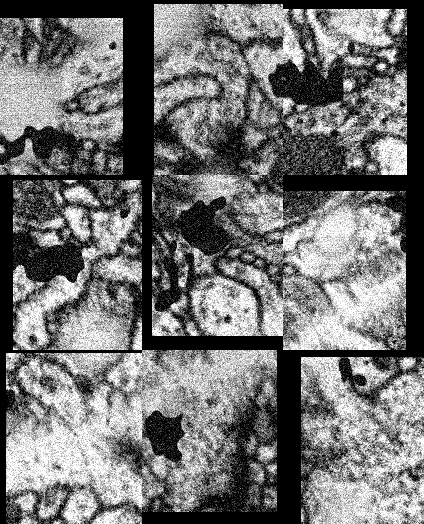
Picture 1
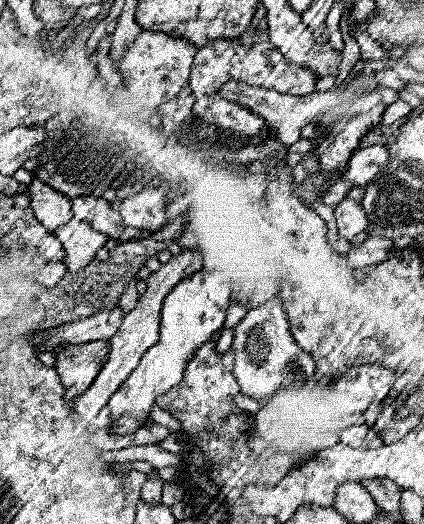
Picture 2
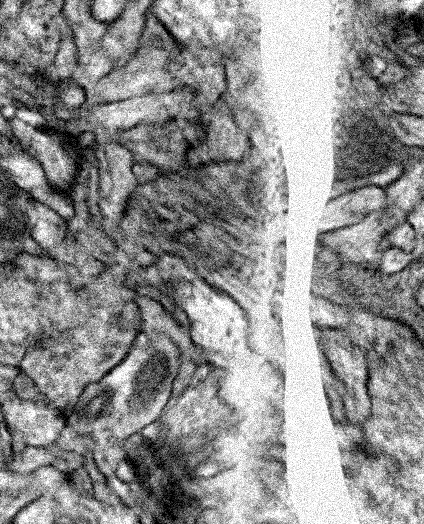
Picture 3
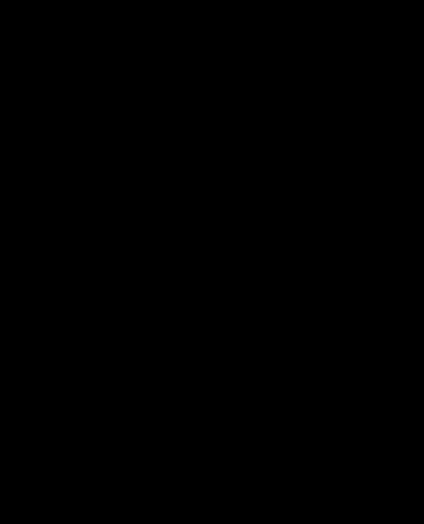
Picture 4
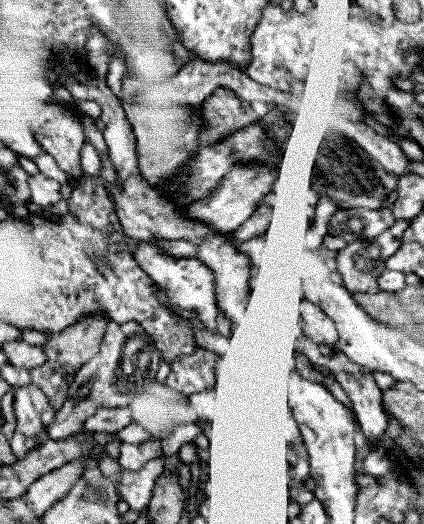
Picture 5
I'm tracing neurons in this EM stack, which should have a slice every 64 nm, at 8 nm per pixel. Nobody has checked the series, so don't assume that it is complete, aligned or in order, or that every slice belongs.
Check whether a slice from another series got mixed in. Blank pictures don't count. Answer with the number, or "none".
none

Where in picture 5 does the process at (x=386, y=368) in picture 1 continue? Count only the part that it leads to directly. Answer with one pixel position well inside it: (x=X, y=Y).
(x=359, y=385)

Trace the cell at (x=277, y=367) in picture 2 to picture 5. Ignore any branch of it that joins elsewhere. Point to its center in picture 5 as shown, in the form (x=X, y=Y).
(x=110, y=377)

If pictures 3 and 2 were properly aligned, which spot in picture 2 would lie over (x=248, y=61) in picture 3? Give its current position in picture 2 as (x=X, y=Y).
(x=169, y=62)

